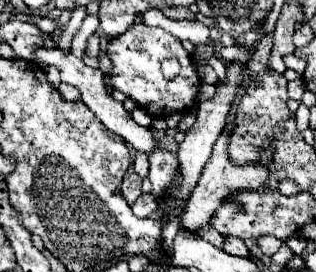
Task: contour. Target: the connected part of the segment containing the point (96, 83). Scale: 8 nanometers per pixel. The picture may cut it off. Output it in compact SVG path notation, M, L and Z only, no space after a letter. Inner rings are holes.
M43 47L37 49L35 61L37 61L37 63L45 63L45 65L57 65L57 67L63 71L63 75L61 75L63 83L75 85L75 87L81 91L83 103L95 113L95 117L97 117L109 131L113 131L115 135L123 137L135 151L143 151L145 155L151 155L151 153L157 149L157 141L155 141L151 129L137 125L137 123L133 121L131 113L127 113L127 111L123 109L123 105L117 103L117 101L107 93L107 89L105 89L105 85L103 85L103 79L101 79L101 77L103 77L103 71L101 71L101 69L93 69L93 67L85 65L79 57L75 57L75 55L71 55L71 53L69 53L69 55L63 55L59 49L43 49Z

